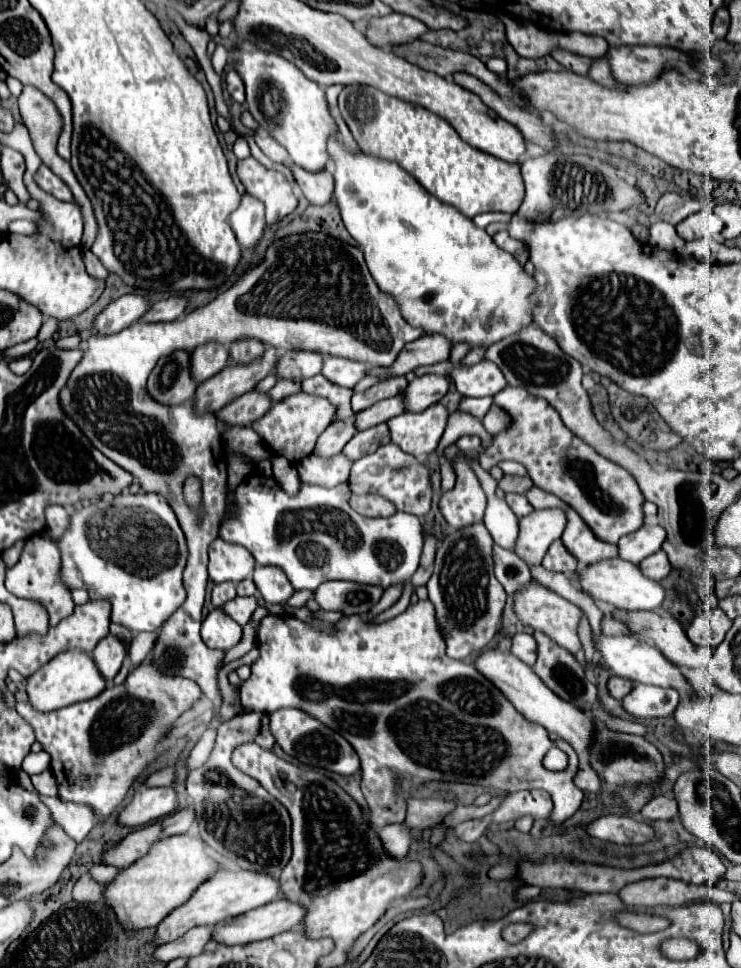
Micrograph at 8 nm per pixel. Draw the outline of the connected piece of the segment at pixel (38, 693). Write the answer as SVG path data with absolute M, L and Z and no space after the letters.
M69 650L69 652L55 656L49 664L45 664L41 670L37 670L33 676L27 678L29 702L39 712L51 712L51 710L71 706L75 702L91 700L91 698L99 696L99 692L103 692L103 688L105 688L105 680L99 674L91 654L77 652L77 650Z

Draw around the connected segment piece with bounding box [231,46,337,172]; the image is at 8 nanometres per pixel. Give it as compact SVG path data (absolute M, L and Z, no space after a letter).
M237 46L237 50L231 54L231 62L245 82L249 112L259 128L263 128L289 152L295 166L309 172L325 170L331 162L327 140L337 136L337 124L329 112L325 90L277 54L267 54L263 50L247 52Z

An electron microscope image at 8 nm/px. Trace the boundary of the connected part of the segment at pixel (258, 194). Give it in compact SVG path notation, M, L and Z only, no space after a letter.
M255 158L237 160L237 176L243 182L245 190L263 202L269 226L289 216L299 204L285 176L277 170L265 168Z

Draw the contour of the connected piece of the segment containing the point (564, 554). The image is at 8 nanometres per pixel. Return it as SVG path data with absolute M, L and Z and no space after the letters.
M555 540L543 558L543 566L551 572L563 572L571 576L577 572L577 558L571 552L567 552L561 540Z

